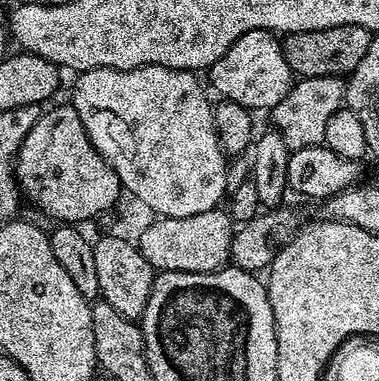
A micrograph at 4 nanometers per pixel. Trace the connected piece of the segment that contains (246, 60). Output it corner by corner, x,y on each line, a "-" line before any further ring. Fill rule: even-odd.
262,28
239,36
230,50
226,50
226,54
222,54
222,58
212,65
210,75
213,86
221,92
219,95
223,99
233,100
249,110
275,108
282,98
288,96
294,83
292,67
284,57
283,43
273,33

